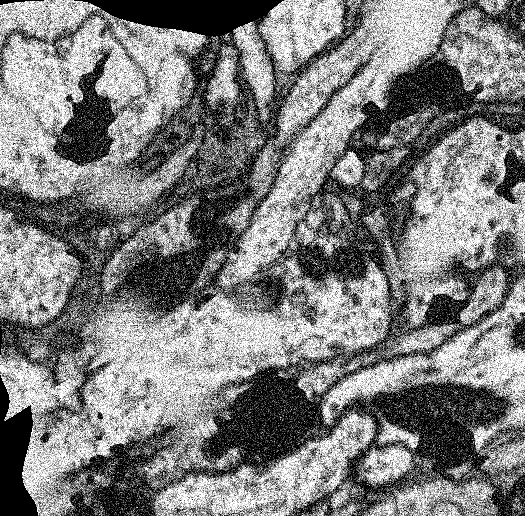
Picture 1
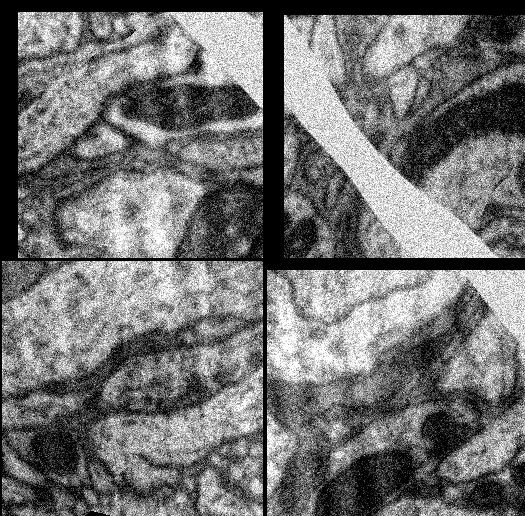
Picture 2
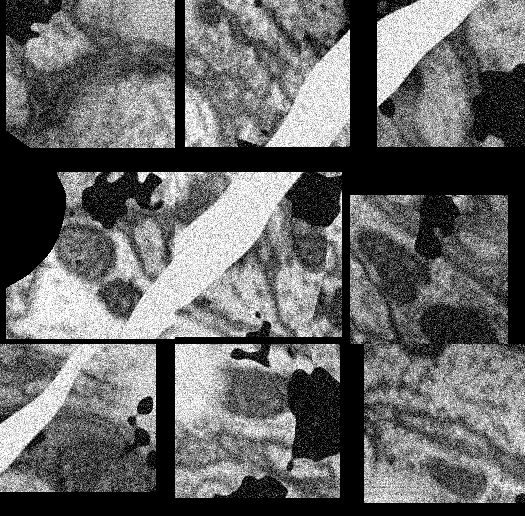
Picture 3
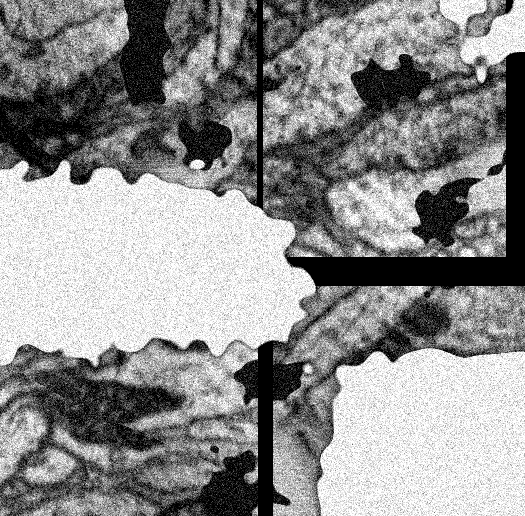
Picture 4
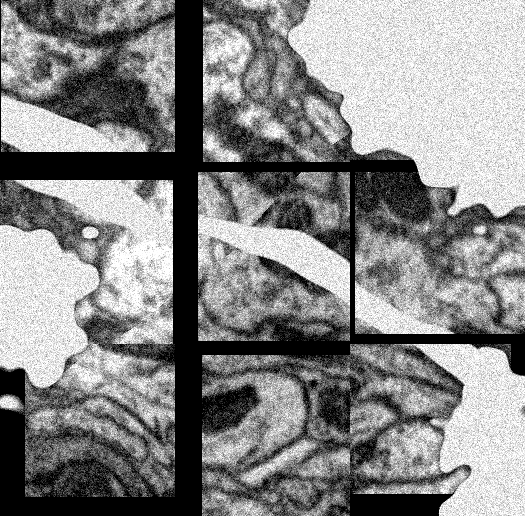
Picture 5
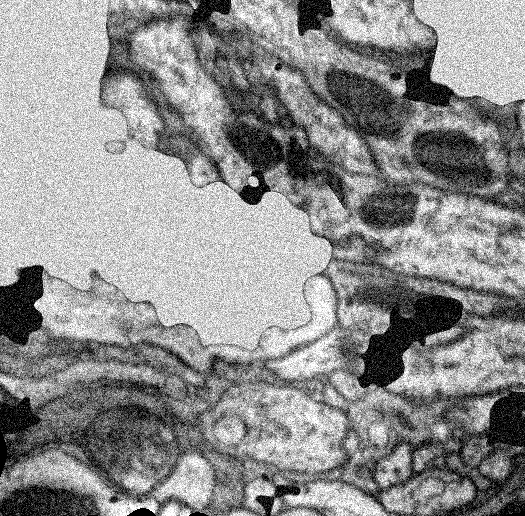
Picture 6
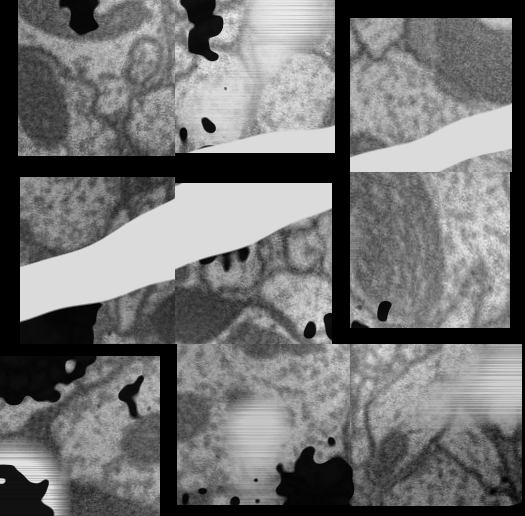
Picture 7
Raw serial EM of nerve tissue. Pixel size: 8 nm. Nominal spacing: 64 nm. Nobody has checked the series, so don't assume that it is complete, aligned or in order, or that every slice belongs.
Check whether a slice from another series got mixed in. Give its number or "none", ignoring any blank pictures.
7

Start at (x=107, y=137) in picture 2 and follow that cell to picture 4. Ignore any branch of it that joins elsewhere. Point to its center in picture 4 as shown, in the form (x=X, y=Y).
(x=52, y=466)

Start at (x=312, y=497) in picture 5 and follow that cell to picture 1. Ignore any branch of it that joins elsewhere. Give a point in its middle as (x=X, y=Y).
(x=316, y=514)

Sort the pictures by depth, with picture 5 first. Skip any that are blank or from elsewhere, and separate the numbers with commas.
5, 6, 3, 1, 4, 2

